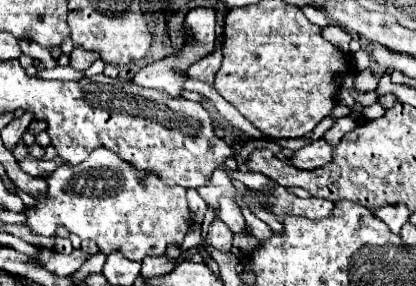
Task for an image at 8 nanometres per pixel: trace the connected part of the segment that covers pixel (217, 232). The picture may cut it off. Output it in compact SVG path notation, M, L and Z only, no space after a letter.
M218 218L208 228L208 244L220 252L230 252L232 248L232 230Z

